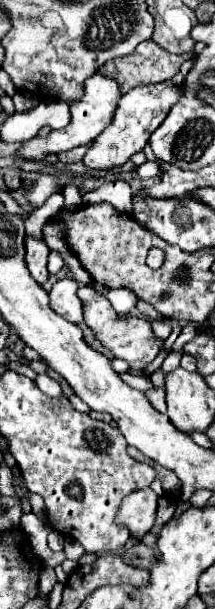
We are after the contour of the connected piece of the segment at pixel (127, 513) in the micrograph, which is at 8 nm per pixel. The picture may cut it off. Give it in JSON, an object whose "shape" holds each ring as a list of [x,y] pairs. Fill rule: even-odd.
{"shape":[[[150,488],[136,490],[120,502],[116,522],[120,526],[126,526],[130,534],[144,538],[154,524],[156,506],[158,506],[158,496]]]}

